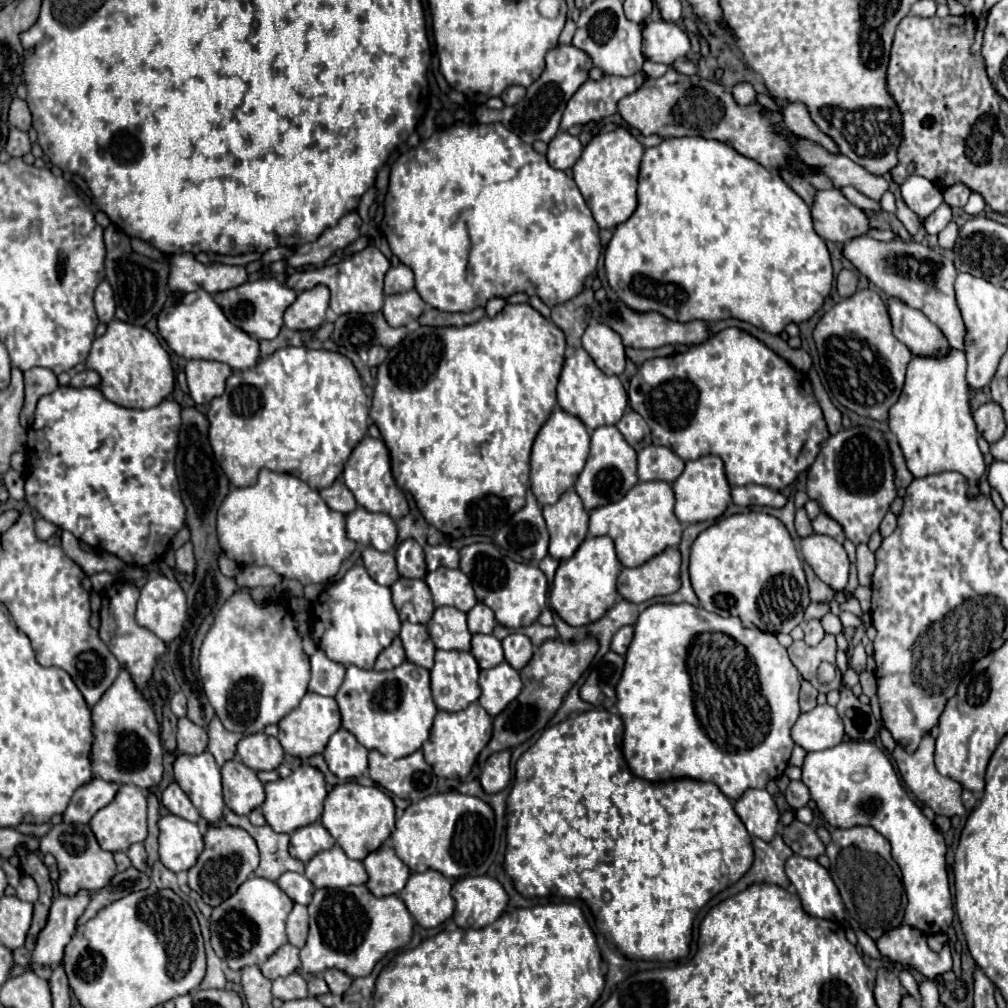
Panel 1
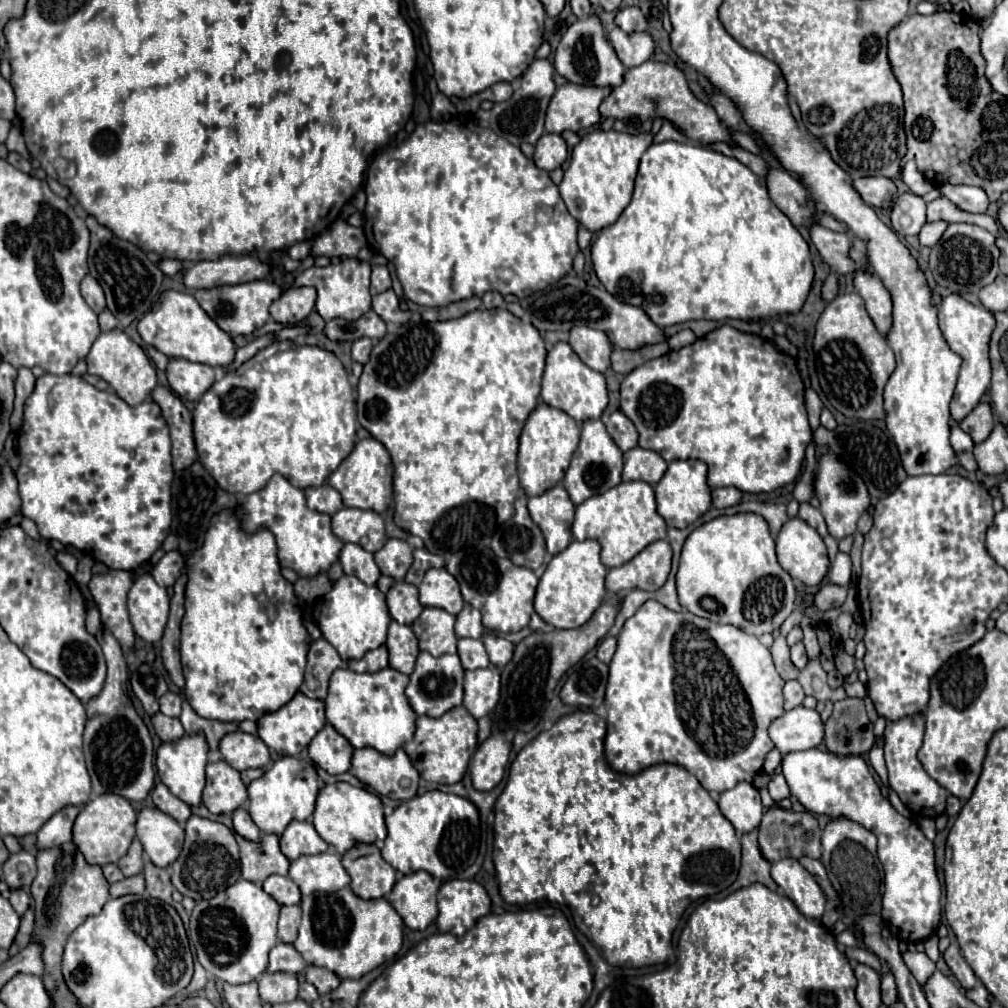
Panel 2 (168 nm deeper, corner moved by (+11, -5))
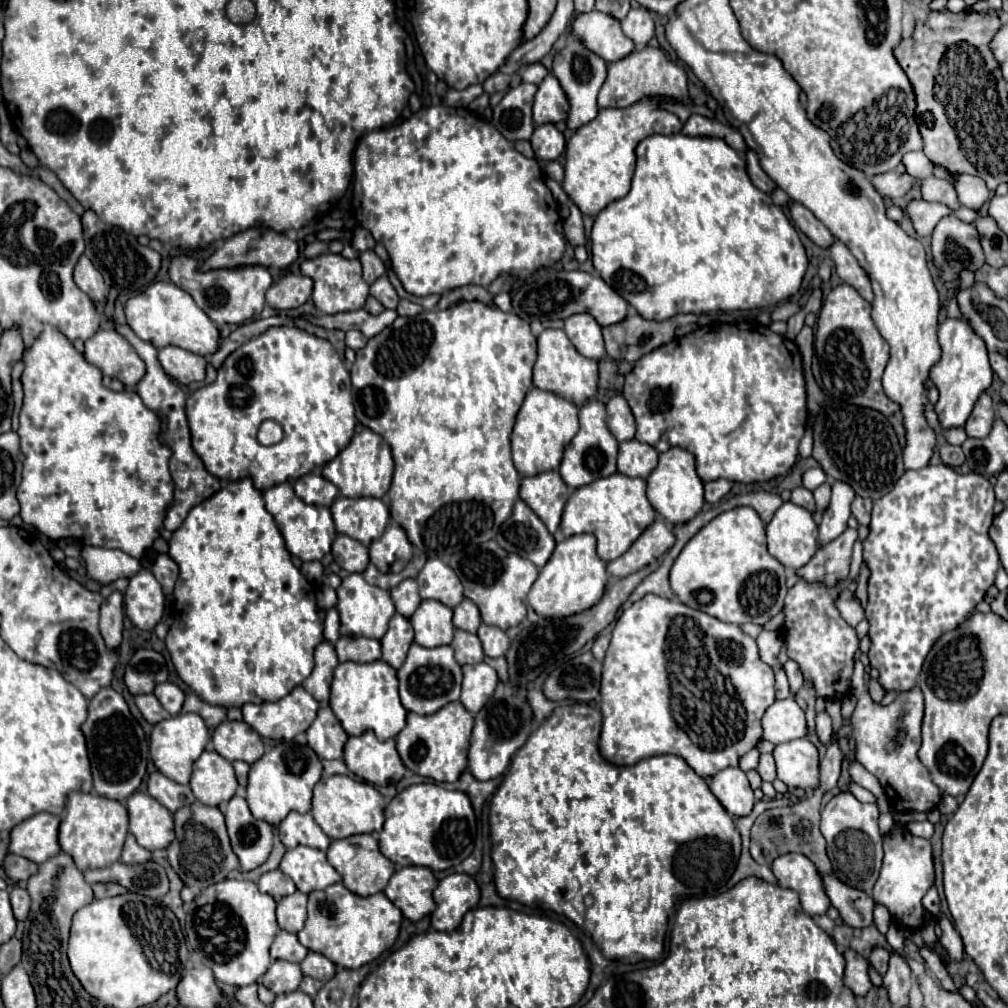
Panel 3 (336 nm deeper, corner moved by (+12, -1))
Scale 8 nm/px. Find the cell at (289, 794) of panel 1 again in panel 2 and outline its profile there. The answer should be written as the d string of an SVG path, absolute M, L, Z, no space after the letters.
M283 756L265 774L247 786L249 792L249 816L267 834L281 834L291 820L307 820L315 810L315 798L319 792L319 776L311 760Z

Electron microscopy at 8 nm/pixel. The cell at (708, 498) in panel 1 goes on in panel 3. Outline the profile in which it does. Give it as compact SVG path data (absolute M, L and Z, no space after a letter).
M670 448L668 452L660 454L658 466L648 476L648 500L672 524L682 524L692 520L704 506L704 484L696 472L696 458L682 448Z

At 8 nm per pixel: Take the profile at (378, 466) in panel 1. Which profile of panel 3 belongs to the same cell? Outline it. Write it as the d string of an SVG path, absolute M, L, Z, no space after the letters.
M364 428L362 432L358 432L348 448L344 448L332 462L328 462L322 468L322 476L328 478L332 484L338 486L340 494L346 498L382 498L392 484L392 472L394 472L394 462L392 462L392 454L390 454L390 446L384 442L384 438L380 438L380 434Z

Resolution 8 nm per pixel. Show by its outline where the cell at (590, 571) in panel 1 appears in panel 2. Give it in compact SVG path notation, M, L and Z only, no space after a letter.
M571 542L563 552L555 554L547 564L543 576L539 578L537 594L535 594L535 612L555 628L577 628L583 626L593 612L601 606L607 590L605 590L605 574L607 568L599 558L601 546L599 542Z

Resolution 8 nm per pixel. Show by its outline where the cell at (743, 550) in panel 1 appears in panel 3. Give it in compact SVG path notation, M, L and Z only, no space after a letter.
M734 508L712 518L704 528L700 528L688 544L678 554L670 570L670 586L680 602L686 606L706 612L722 622L732 624L760 624L764 626L782 608L786 598L786 572L784 566L772 558L766 550L766 526L754 508Z

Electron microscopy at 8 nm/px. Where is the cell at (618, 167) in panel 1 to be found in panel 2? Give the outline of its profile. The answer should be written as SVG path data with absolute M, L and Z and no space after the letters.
M595 128L593 132L585 134L573 148L569 168L565 170L563 182L559 184L559 192L569 214L591 232L613 224L631 200L637 164L643 152L651 146L651 142L651 132L631 134Z

